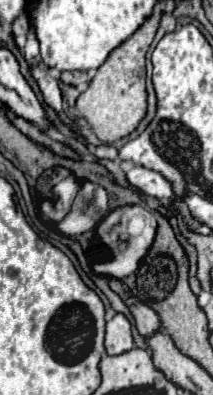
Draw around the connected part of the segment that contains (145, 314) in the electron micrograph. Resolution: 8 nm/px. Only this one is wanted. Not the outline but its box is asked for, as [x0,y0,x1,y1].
[130,304,162,338]

